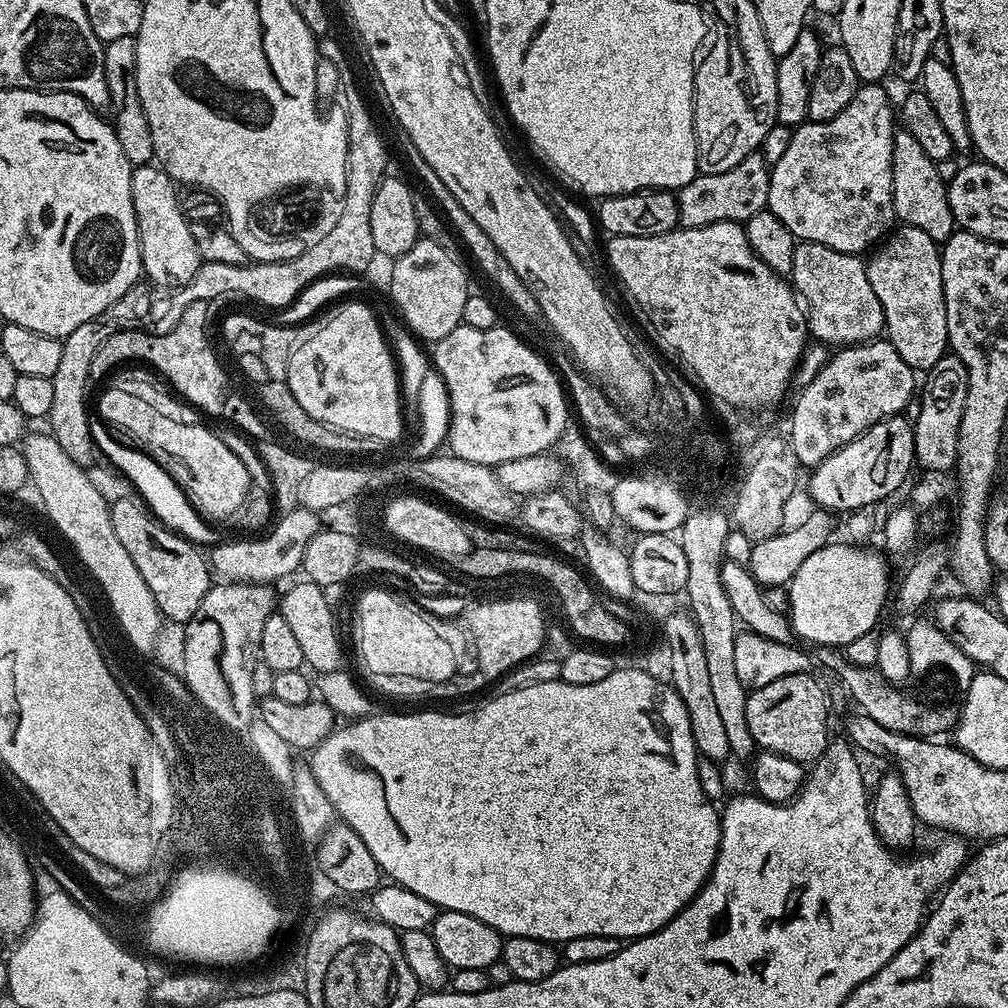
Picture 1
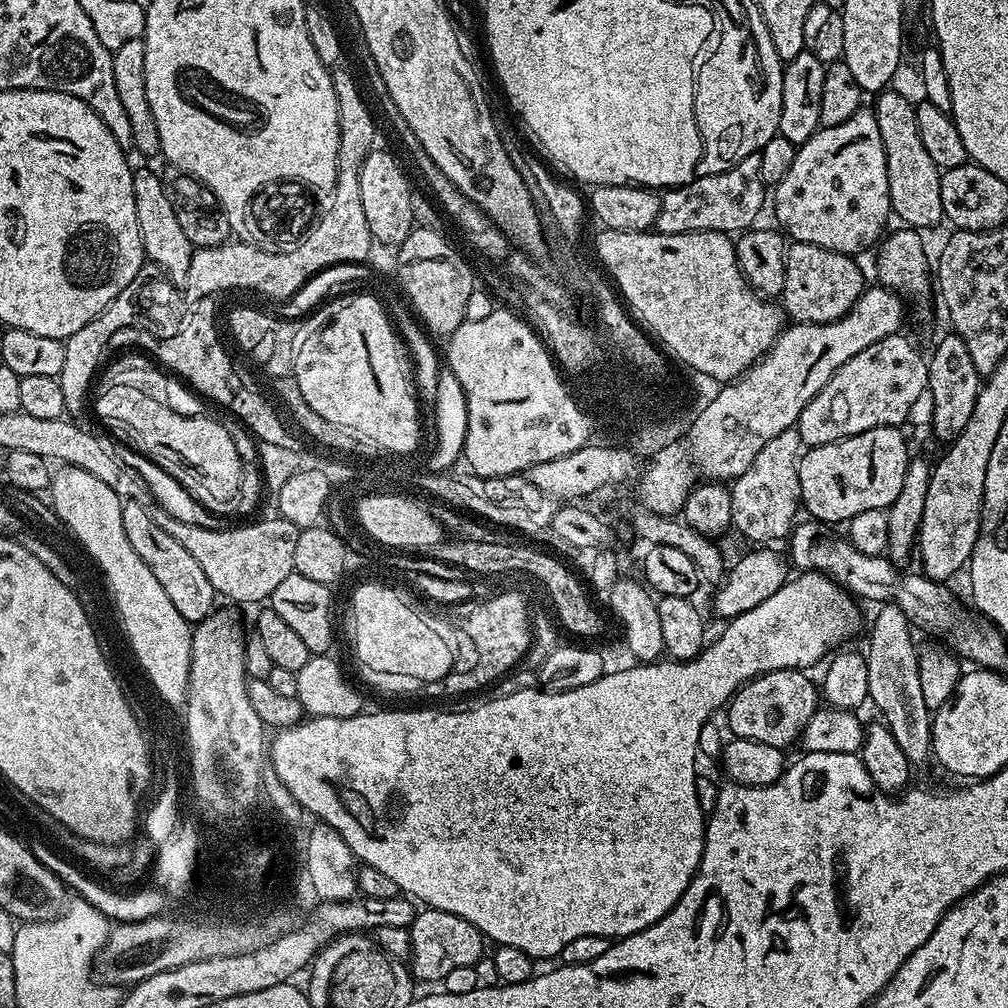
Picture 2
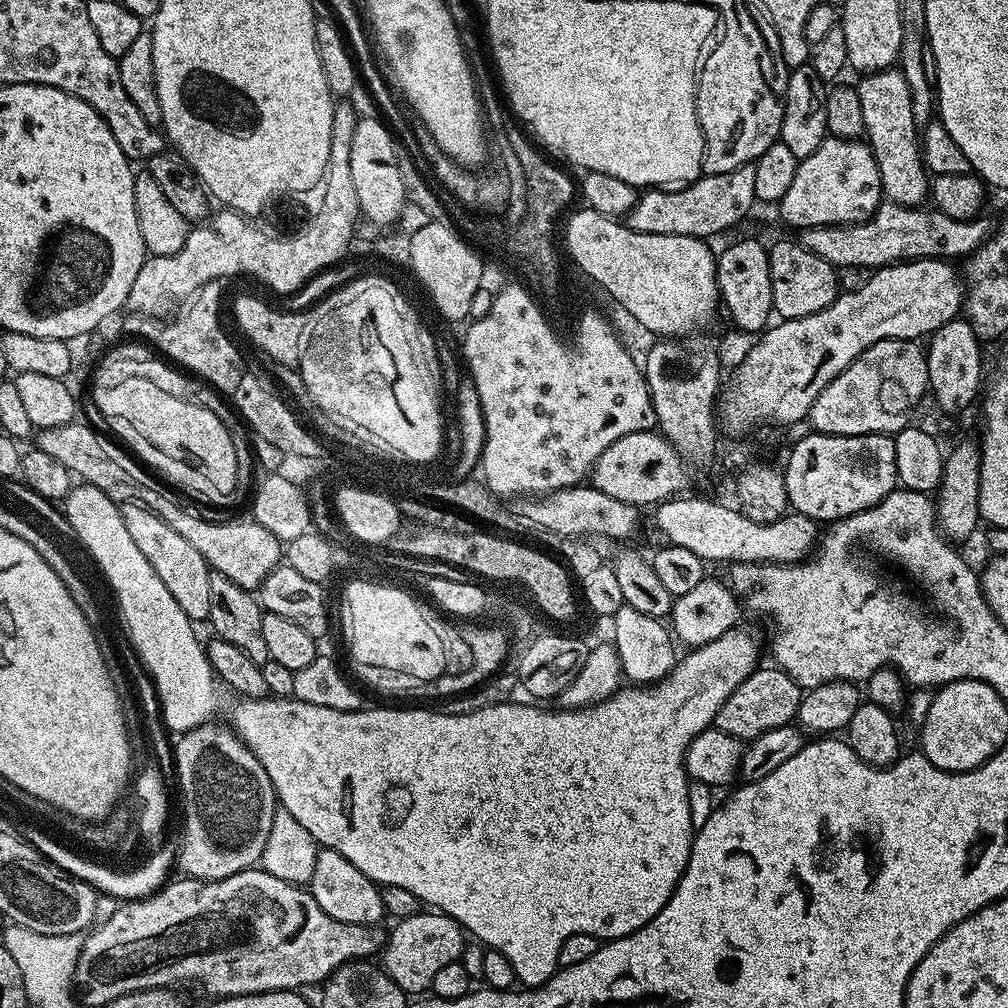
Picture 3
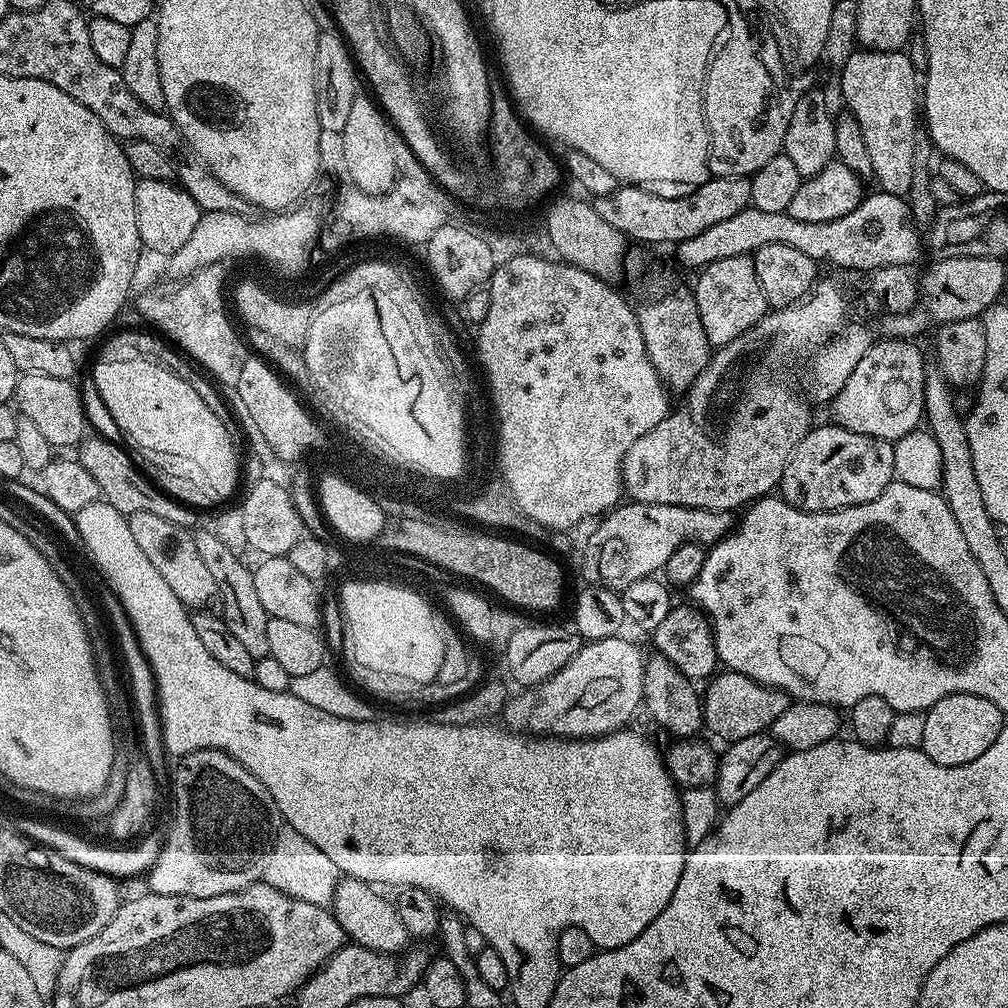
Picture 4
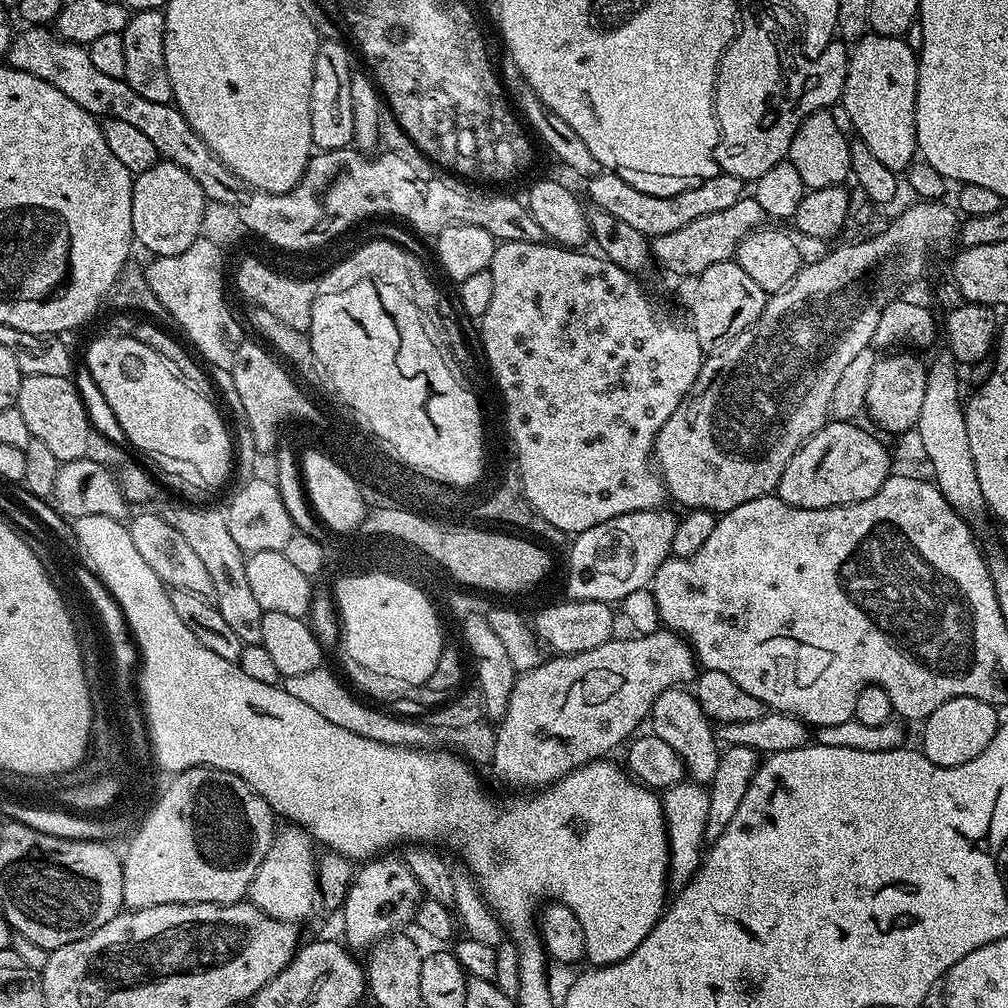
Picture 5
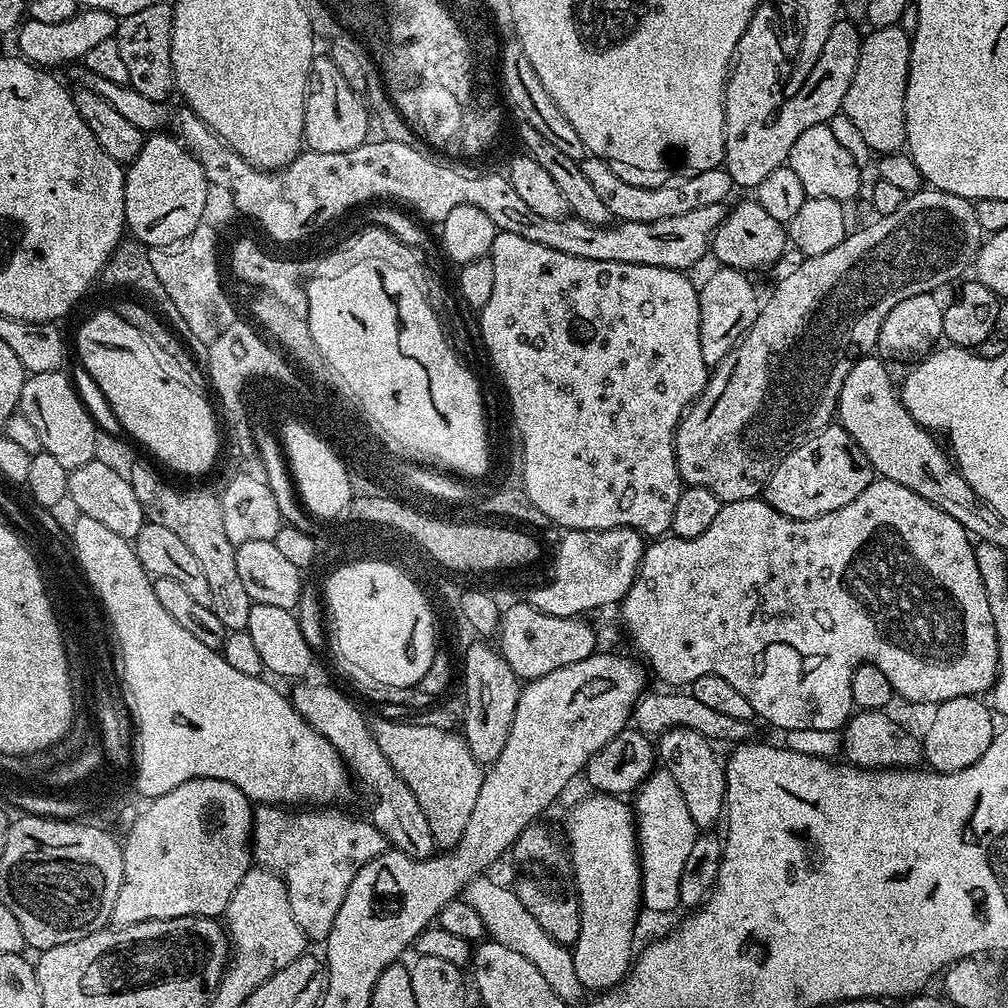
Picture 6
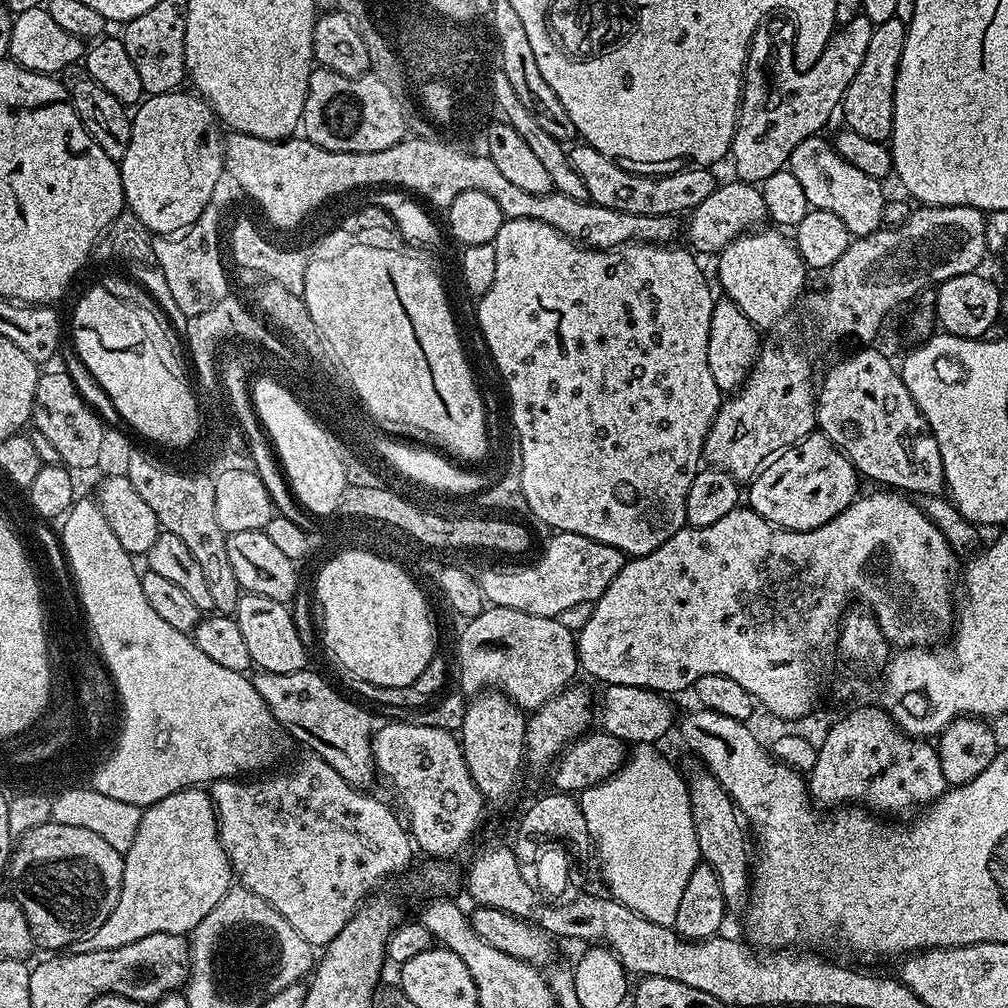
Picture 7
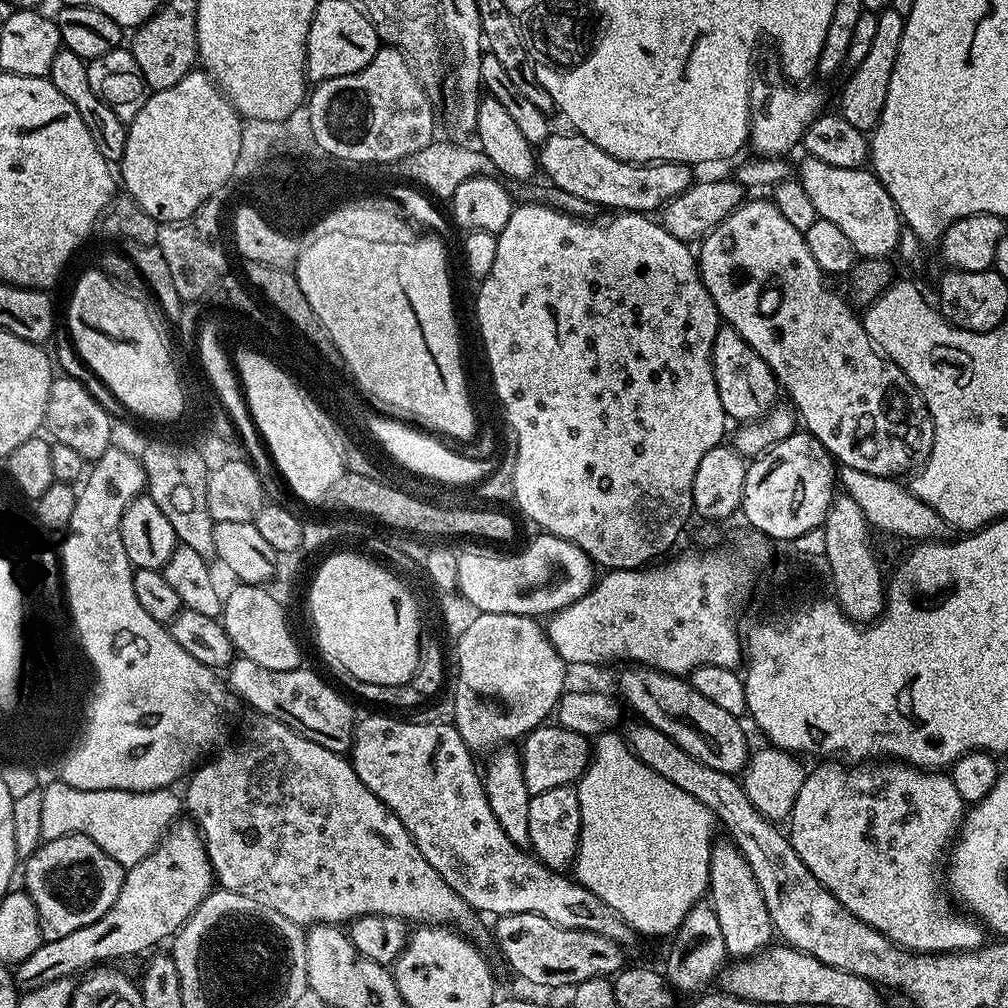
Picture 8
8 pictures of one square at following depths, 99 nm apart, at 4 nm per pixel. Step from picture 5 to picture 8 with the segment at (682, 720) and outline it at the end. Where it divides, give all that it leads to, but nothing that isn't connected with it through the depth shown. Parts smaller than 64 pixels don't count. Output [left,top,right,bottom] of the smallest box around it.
[707,839,773,958]

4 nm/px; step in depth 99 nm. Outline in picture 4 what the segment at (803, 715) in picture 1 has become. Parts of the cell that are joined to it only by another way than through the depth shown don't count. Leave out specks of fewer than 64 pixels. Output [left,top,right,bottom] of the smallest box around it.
[702,670,789,742]

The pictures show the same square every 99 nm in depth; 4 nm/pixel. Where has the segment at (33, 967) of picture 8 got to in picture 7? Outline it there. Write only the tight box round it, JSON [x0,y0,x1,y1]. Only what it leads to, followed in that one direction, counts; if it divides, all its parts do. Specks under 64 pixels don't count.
[87,787,234,951]

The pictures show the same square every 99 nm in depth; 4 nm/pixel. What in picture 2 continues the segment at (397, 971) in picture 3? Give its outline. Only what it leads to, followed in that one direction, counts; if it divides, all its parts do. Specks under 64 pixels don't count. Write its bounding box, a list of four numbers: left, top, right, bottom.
[409,907,486,982]

